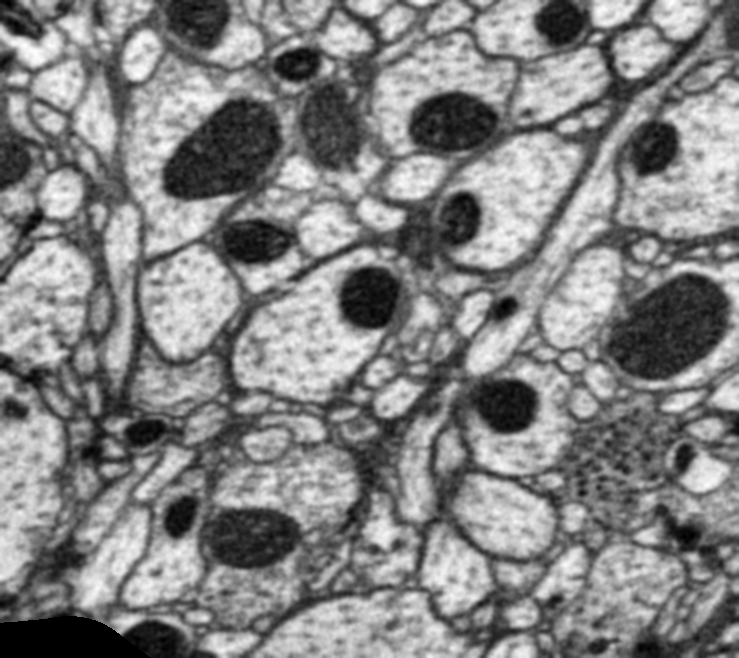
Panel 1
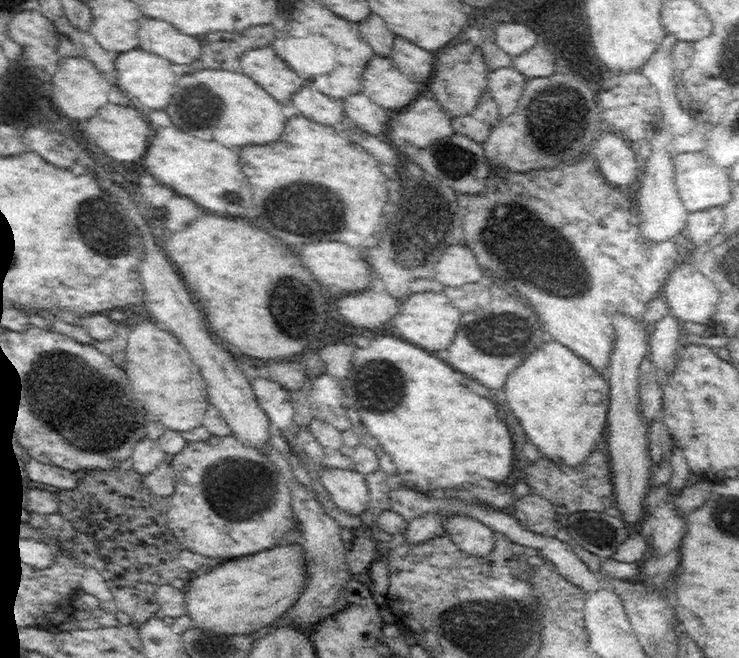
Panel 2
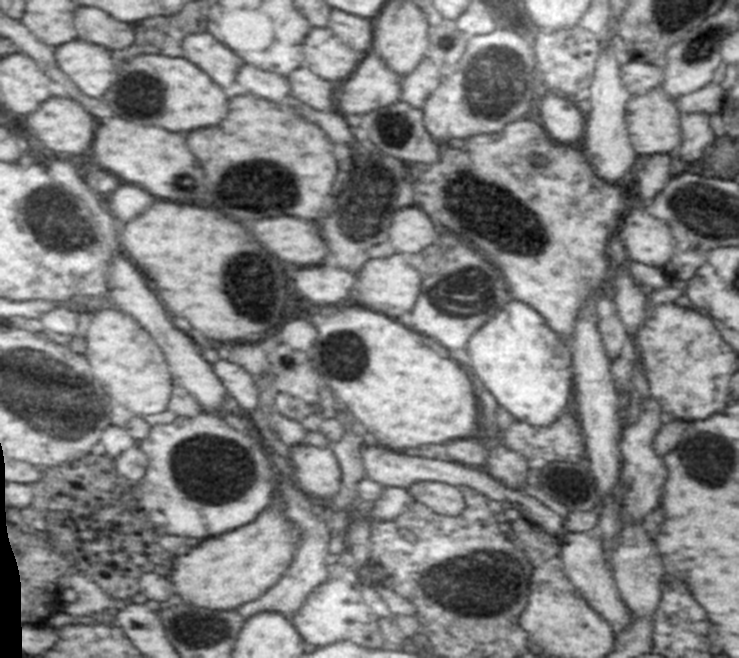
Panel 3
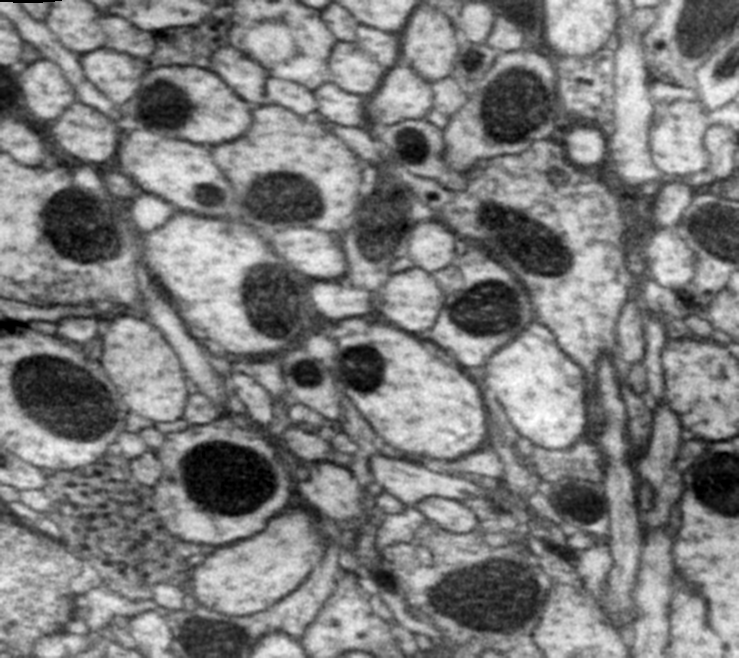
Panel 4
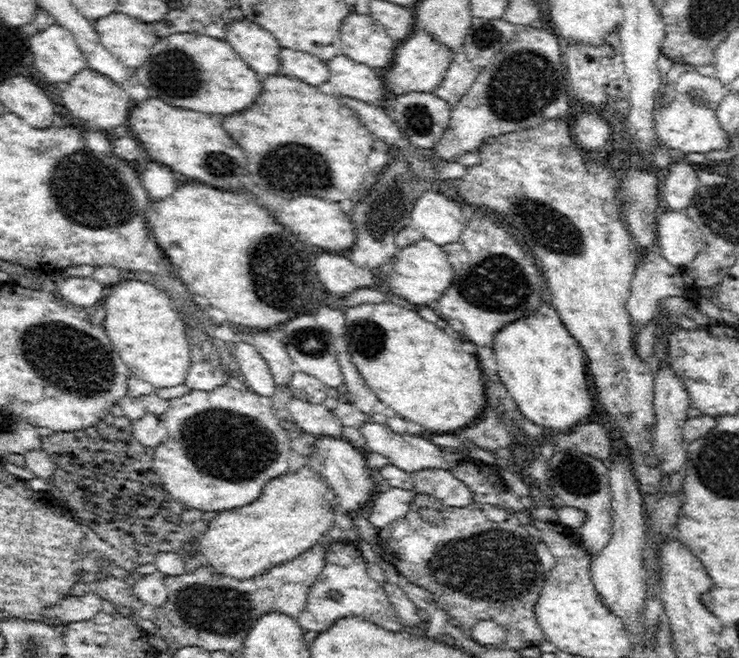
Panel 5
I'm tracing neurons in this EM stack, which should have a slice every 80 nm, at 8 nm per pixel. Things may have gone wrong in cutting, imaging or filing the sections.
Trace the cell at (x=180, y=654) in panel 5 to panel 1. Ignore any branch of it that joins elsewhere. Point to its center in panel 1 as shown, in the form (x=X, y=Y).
(x=521, y=612)

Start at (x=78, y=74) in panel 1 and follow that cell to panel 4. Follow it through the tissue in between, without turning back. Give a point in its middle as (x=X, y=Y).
(x=676, y=145)

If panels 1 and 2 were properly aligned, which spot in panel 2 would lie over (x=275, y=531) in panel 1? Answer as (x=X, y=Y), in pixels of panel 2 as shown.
(x=464, y=624)

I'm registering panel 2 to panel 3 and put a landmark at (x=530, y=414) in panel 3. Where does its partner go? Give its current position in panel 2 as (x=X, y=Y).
(x=561, y=460)

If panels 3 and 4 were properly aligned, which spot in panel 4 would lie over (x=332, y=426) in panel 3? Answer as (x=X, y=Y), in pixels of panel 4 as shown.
(x=347, y=440)

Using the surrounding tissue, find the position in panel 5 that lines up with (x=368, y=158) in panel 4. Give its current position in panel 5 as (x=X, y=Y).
(x=377, y=130)

